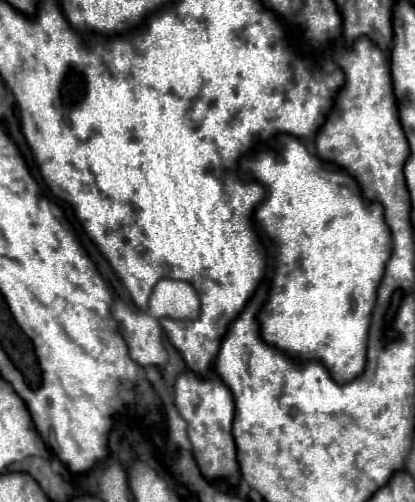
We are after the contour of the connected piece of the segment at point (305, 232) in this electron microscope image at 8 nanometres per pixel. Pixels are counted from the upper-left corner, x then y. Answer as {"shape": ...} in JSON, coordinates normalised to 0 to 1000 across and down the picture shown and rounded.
{"shape":[[[675,269],[660,277],[660,289],[670,293],[636,293],[583,317],[583,337],[602,341],[641,376],[641,392],[612,424],[617,444],[636,464],[665,476],[655,580],[622,627],[631,675],[704,711],[771,715],[810,759],[839,759],[877,739],[882,675],[906,576],[945,504],[940,460],[925,444],[920,412],[911,404],[882,404],[863,365],[843,349],[805,329],[776,325],[713,273]]]}

